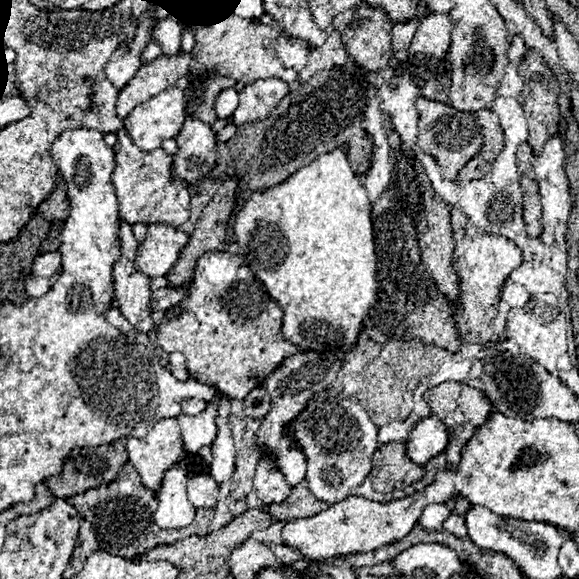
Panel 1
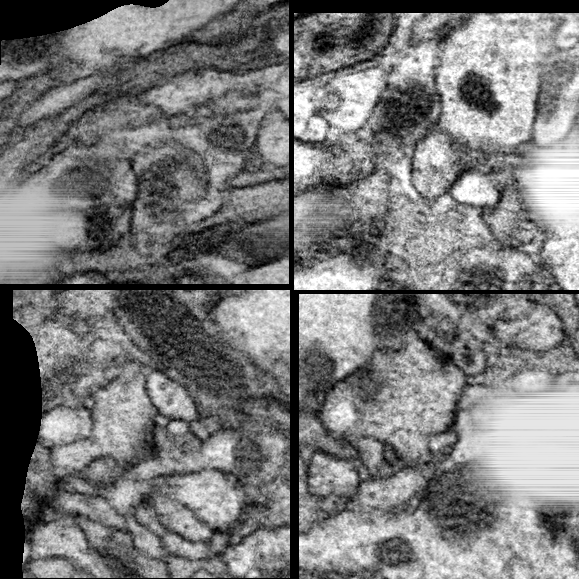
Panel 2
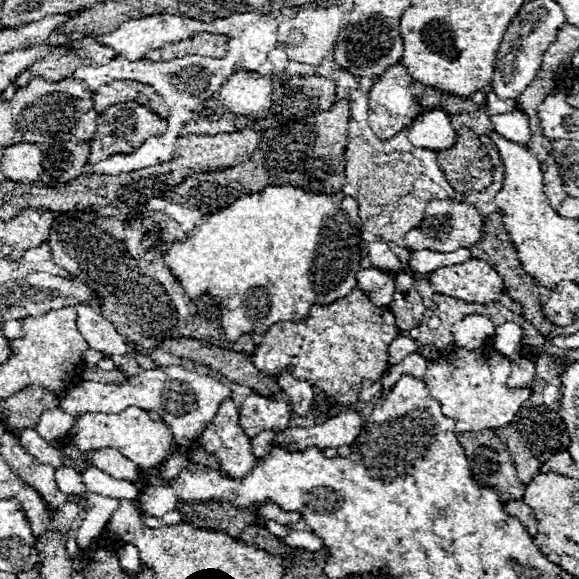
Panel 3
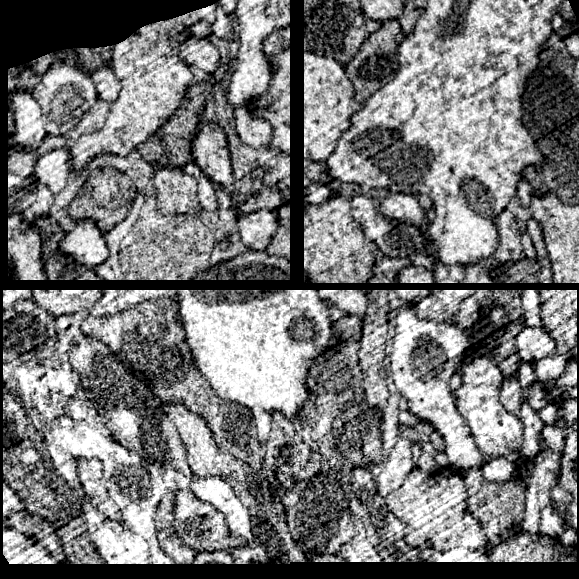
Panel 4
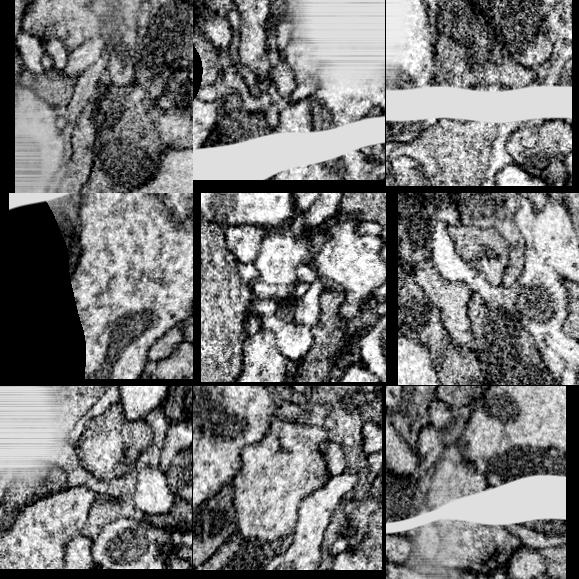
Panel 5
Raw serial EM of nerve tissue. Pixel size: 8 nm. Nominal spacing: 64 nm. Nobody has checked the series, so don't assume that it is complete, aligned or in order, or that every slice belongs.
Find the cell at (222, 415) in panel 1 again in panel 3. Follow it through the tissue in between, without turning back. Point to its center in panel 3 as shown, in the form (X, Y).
(470, 333)

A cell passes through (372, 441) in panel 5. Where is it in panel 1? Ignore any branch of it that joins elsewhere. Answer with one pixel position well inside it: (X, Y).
(269, 483)

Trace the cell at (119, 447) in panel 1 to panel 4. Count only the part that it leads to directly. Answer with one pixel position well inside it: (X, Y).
(375, 62)

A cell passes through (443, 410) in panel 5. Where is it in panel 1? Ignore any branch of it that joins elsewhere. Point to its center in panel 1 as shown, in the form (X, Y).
(230, 331)

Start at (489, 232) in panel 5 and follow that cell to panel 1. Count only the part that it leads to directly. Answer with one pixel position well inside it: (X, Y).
(452, 137)

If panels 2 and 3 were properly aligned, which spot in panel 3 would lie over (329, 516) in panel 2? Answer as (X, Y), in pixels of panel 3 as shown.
(256, 459)

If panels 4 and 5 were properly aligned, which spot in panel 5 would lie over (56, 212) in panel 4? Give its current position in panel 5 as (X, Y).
(156, 434)

